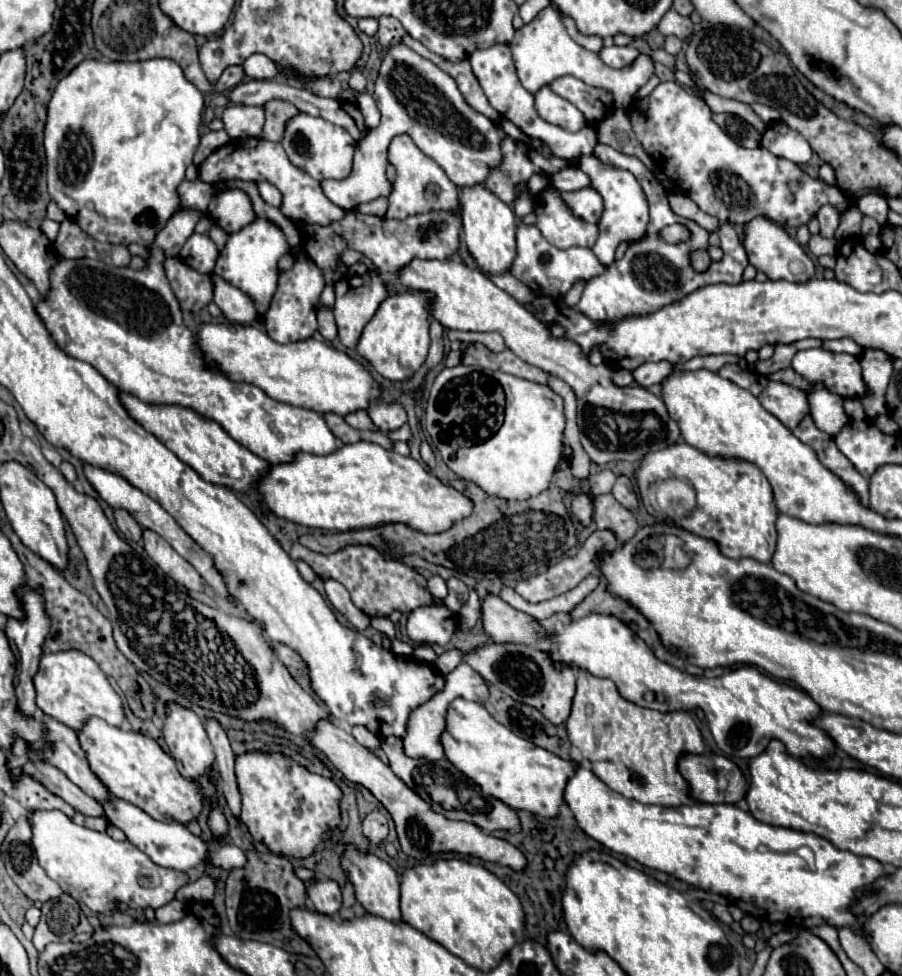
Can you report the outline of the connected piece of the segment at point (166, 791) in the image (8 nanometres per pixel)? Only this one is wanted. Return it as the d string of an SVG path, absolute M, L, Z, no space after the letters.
M97 716L87 718L83 728L77 732L79 744L87 756L91 772L109 788L109 792L129 804L135 804L155 820L173 820L187 824L201 812L199 784L185 780L175 760L161 750L161 746L143 734L125 732L109 726Z

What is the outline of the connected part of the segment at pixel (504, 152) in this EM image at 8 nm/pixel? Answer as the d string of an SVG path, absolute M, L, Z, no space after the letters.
M503 138L503 142L501 142L501 158L503 158L501 164L497 168L491 168L491 172L489 172L487 180L485 180L485 186L495 196L499 196L505 204L513 204L521 196L521 192L525 190L525 186L527 186L527 182L529 182L529 178L533 174L551 176L551 174L559 172L561 168L567 168L569 164L573 164L569 160L559 160L555 156L553 158L545 158L535 148L531 148L531 146L527 146L527 144L519 142L519 140L513 140L513 138Z

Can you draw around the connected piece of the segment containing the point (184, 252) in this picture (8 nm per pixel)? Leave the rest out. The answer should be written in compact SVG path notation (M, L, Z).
M191 234L191 238L181 248L179 256L193 270L197 270L201 274L211 274L215 268L215 260L219 256L219 250L207 234Z

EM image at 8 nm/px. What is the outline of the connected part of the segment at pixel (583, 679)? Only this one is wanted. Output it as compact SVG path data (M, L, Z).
M579 670L577 692L567 720L567 734L569 742L583 754L591 772L625 798L667 808L697 804L691 796L689 782L679 774L681 756L705 752L703 736L693 714L663 714L639 708L621 698L611 680Z

